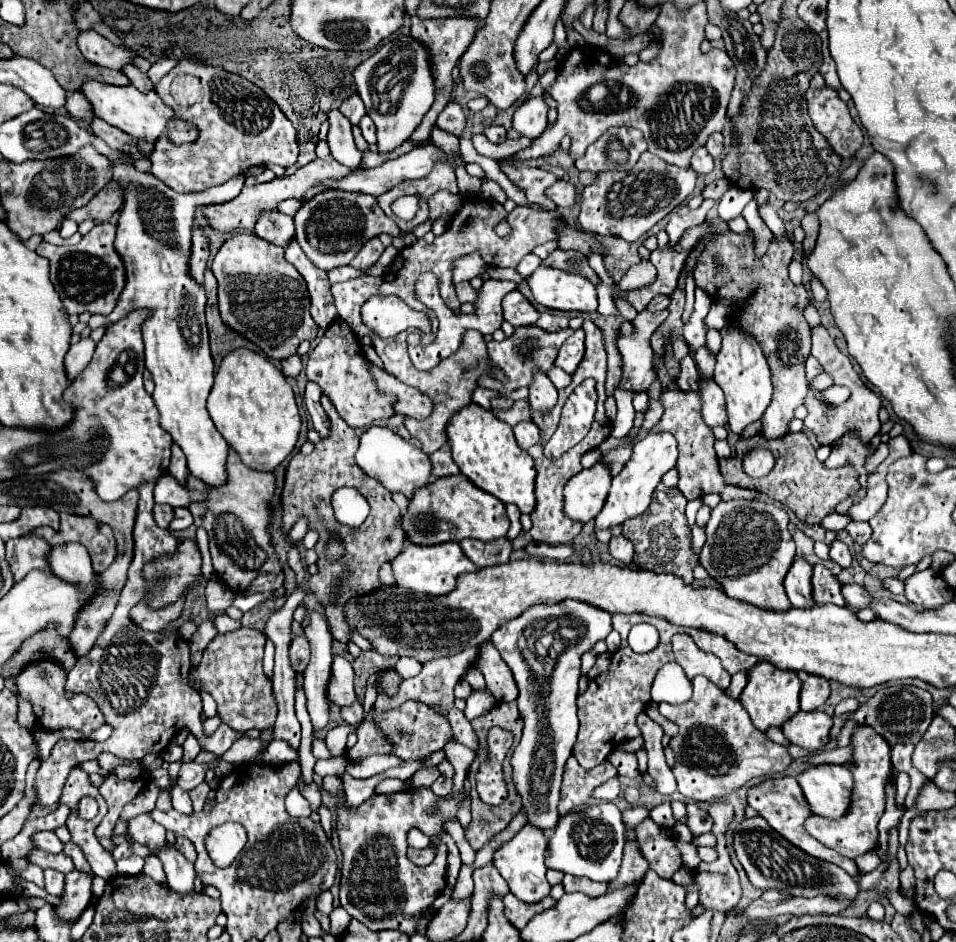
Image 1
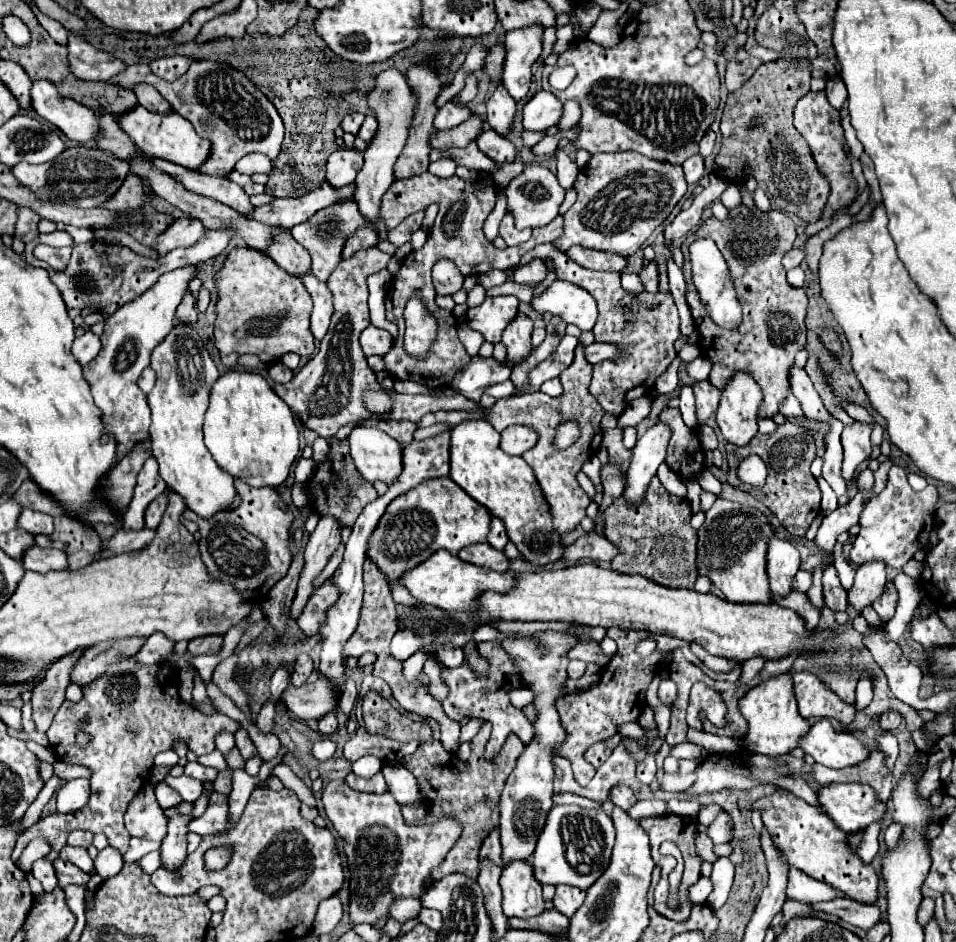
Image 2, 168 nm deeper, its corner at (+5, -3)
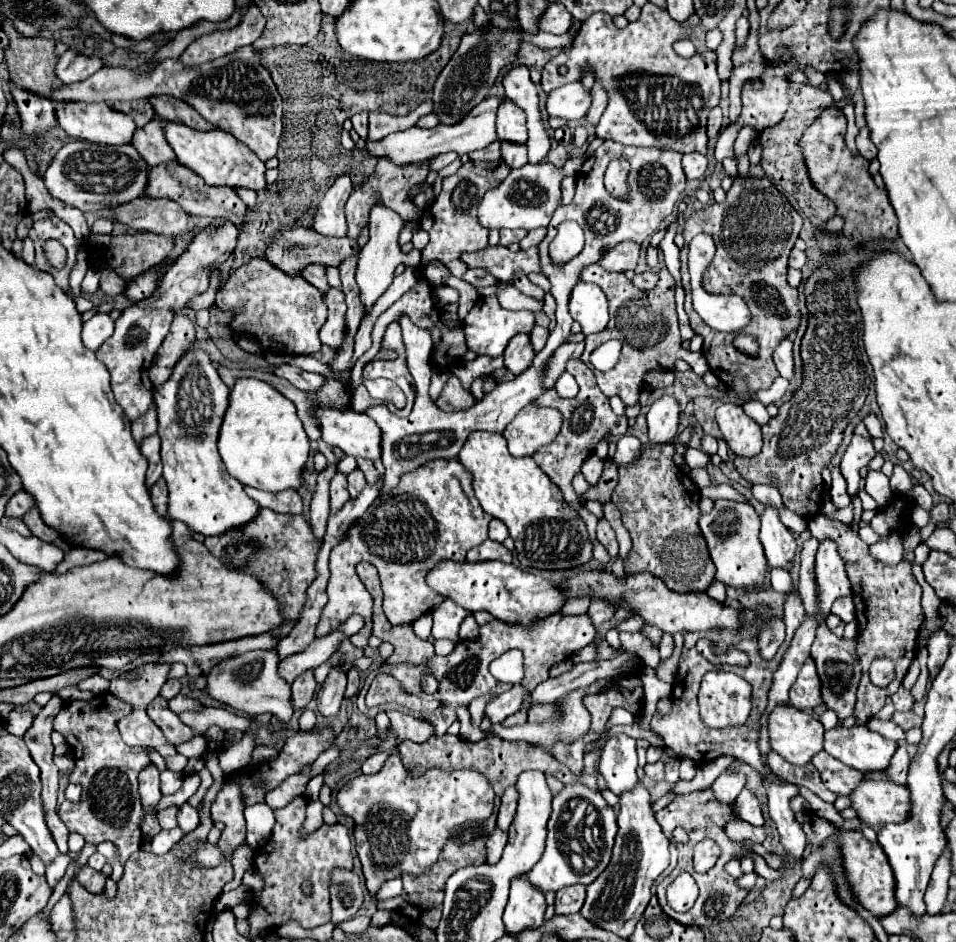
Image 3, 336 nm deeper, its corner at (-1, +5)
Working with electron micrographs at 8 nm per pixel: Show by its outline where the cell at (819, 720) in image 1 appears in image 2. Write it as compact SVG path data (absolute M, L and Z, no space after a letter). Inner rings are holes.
M828 719L818 721L810 727L806 737L800 739L800 747L816 759L816 763L832 769L844 769L858 765L868 759L870 749L860 743L854 735L834 731Z

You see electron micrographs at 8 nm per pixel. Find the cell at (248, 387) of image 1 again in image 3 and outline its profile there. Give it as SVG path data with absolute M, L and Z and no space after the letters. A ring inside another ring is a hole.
M240 377L230 389L230 405L226 409L218 451L226 471L242 485L252 485L262 491L298 489L302 485L302 467L308 459L310 445L296 407L266 381Z

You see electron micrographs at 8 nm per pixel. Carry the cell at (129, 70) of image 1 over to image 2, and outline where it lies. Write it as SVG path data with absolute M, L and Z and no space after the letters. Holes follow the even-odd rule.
M140 83L134 87L134 93L138 97L138 103L150 111L158 111L158 113L172 113L172 107L168 105L168 101L152 87L152 85L146 85L146 83Z

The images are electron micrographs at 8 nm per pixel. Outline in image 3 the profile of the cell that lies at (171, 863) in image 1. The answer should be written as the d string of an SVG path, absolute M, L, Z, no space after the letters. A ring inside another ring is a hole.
M190 803L180 805L180 809L178 809L178 827L184 833L190 833L198 827L198 811Z

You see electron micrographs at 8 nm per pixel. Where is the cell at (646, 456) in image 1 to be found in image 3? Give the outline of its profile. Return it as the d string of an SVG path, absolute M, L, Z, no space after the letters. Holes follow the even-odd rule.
M664 395L650 405L646 419L648 419L648 439L652 445L670 443L676 437L678 415L680 415L678 401L670 395Z

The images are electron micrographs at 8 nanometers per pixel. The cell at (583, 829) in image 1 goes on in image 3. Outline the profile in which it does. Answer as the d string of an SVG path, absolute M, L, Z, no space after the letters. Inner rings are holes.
M566 785L562 793L558 793L552 801L552 815L548 821L548 839L542 859L528 873L530 883L538 885L542 891L558 891L562 887L574 883L592 883L608 865L614 837L616 837L616 815L614 809L604 801L598 791L590 791L584 785ZM568 857L582 857L582 869L590 869L588 873L576 873L568 861Z

